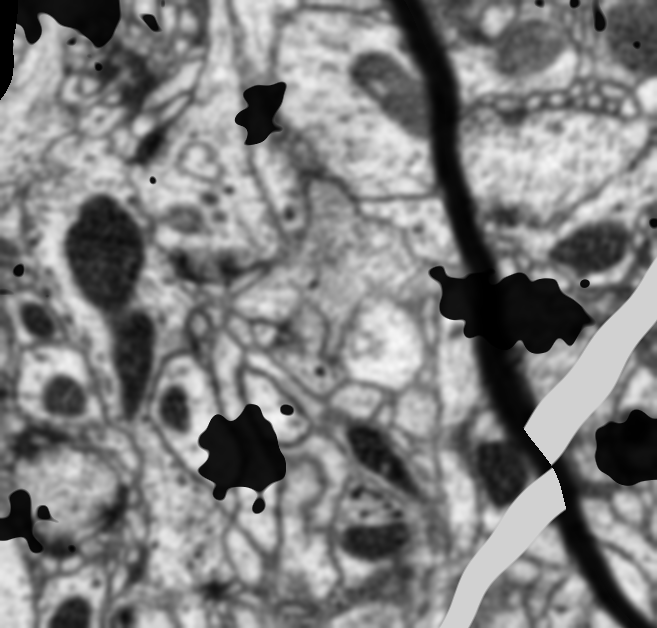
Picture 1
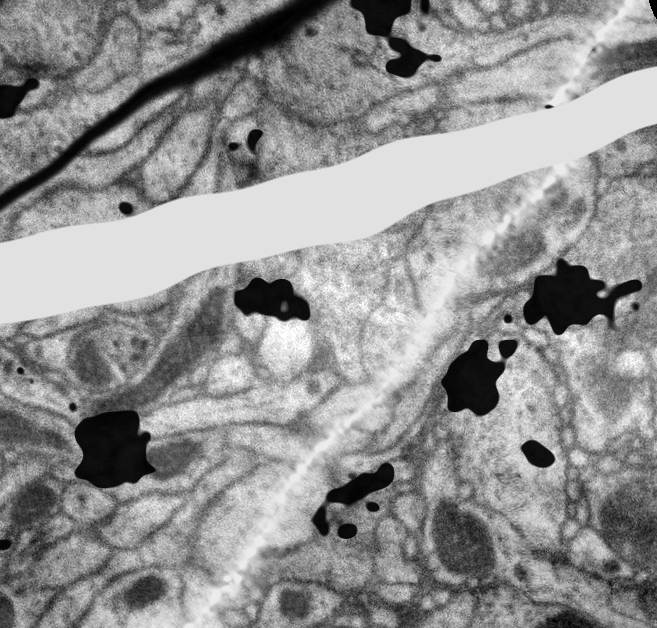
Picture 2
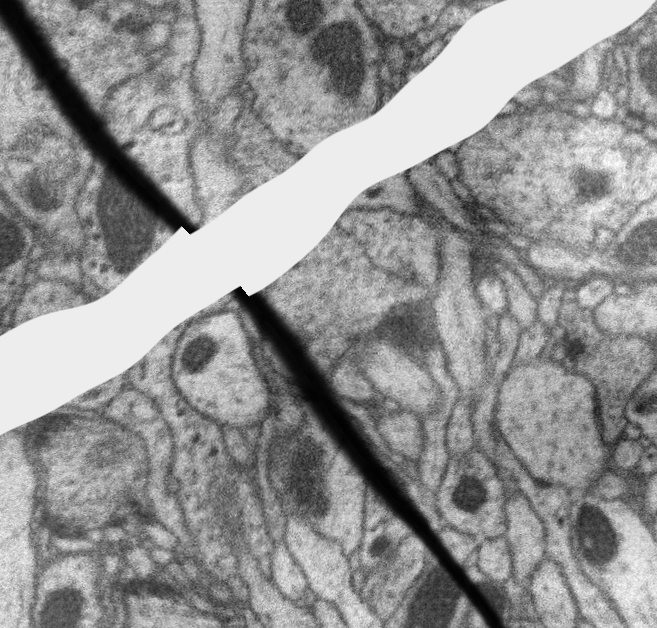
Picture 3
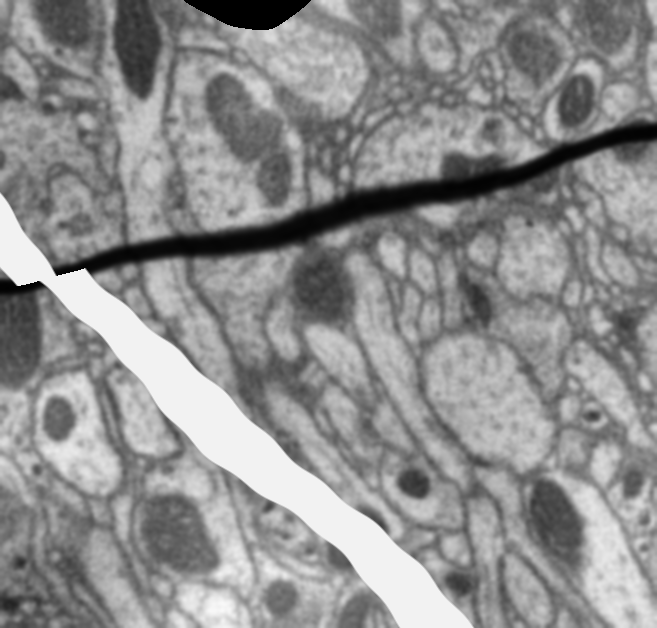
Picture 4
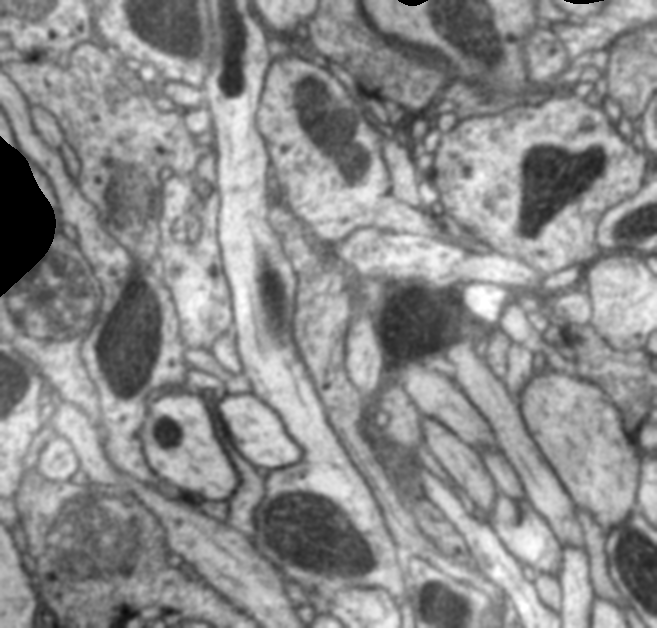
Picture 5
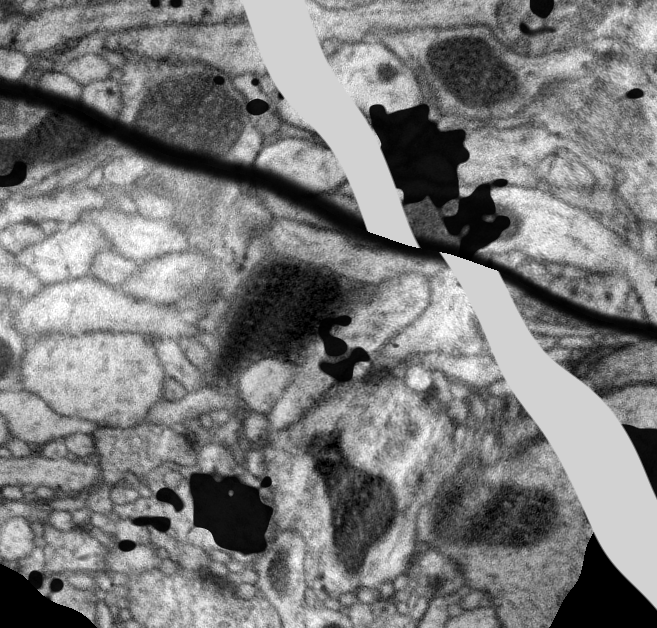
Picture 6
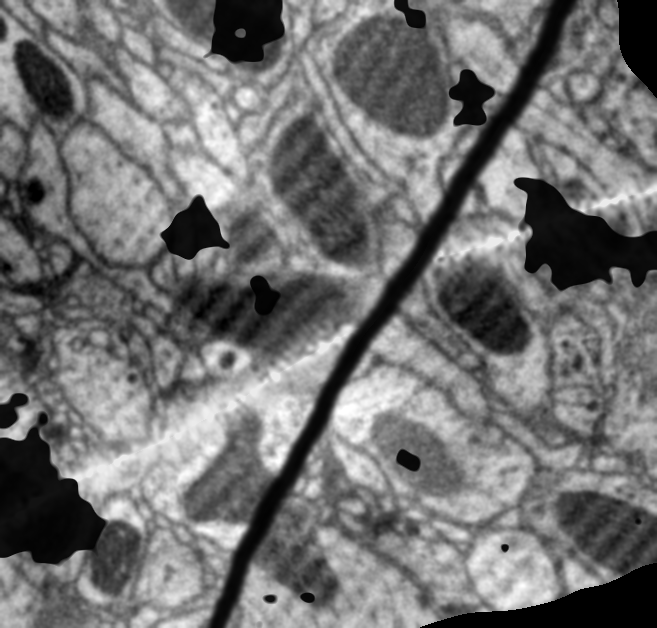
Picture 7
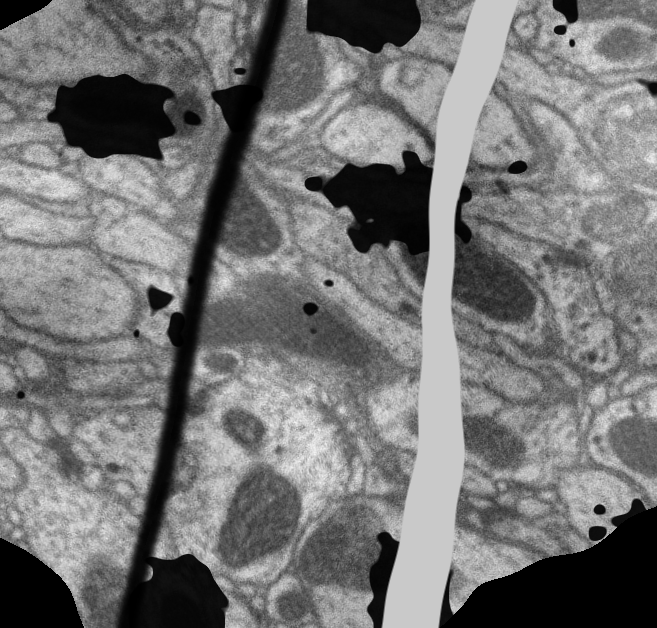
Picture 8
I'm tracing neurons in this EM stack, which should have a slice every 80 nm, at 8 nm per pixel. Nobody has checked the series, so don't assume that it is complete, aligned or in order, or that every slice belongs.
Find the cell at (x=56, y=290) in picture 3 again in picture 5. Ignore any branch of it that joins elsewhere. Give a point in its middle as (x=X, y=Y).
(x=58, y=460)

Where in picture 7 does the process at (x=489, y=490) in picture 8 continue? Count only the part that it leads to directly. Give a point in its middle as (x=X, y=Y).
(x=359, y=470)

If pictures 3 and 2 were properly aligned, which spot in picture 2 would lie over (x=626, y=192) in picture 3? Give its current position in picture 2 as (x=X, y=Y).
(x=510, y=499)

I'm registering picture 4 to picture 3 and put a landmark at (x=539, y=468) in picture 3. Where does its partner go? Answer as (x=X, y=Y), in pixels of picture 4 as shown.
(x=478, y=440)

